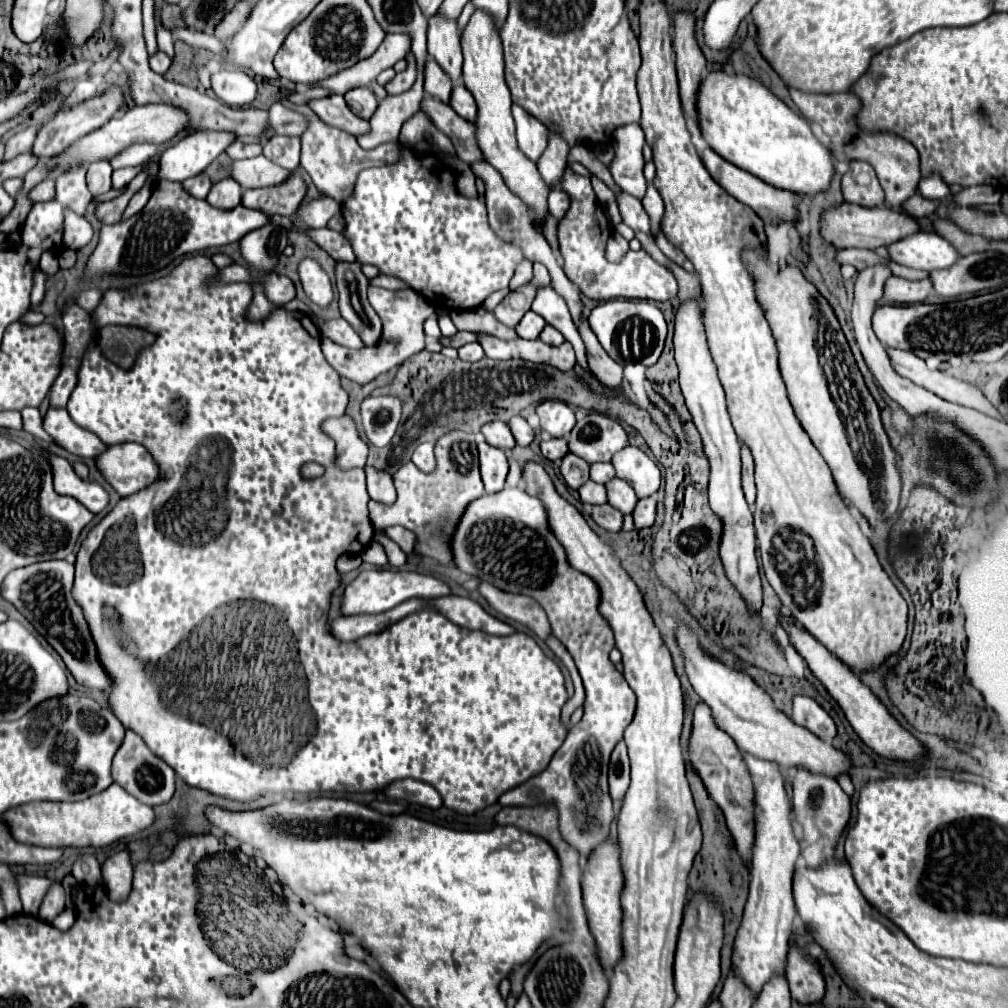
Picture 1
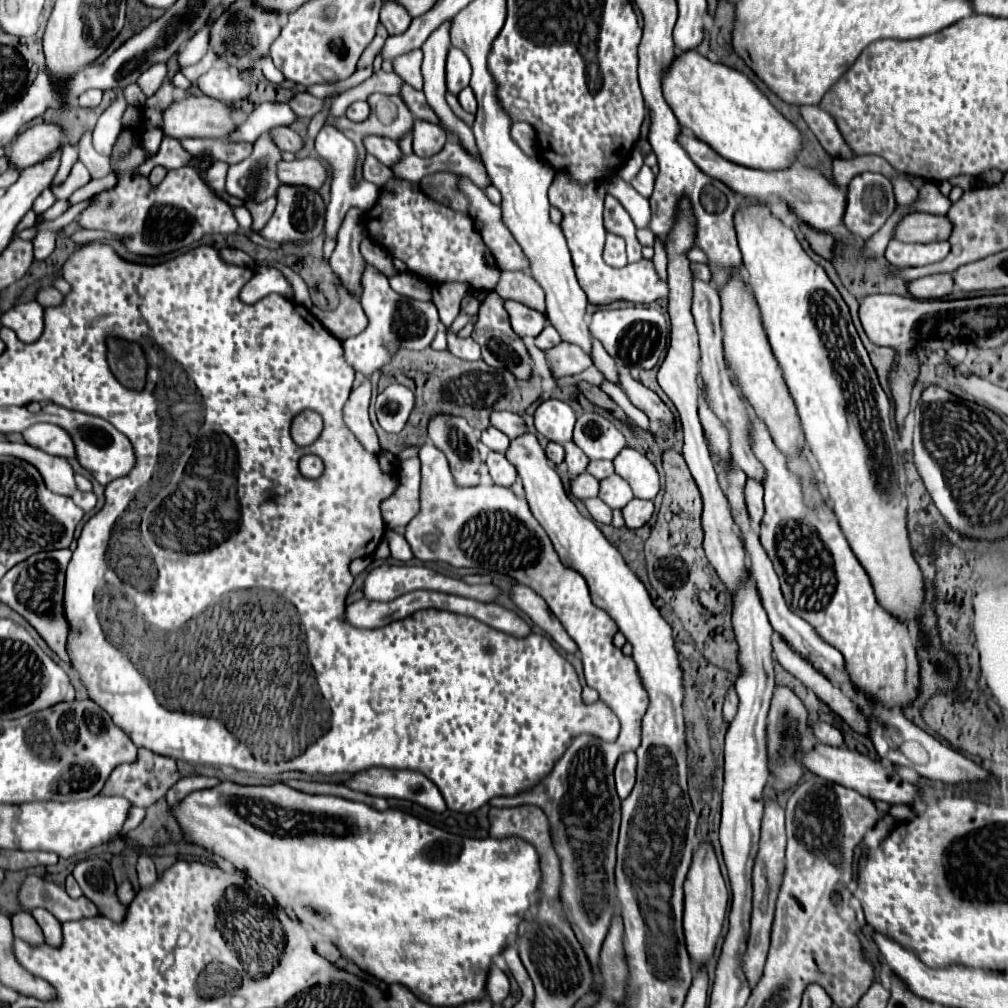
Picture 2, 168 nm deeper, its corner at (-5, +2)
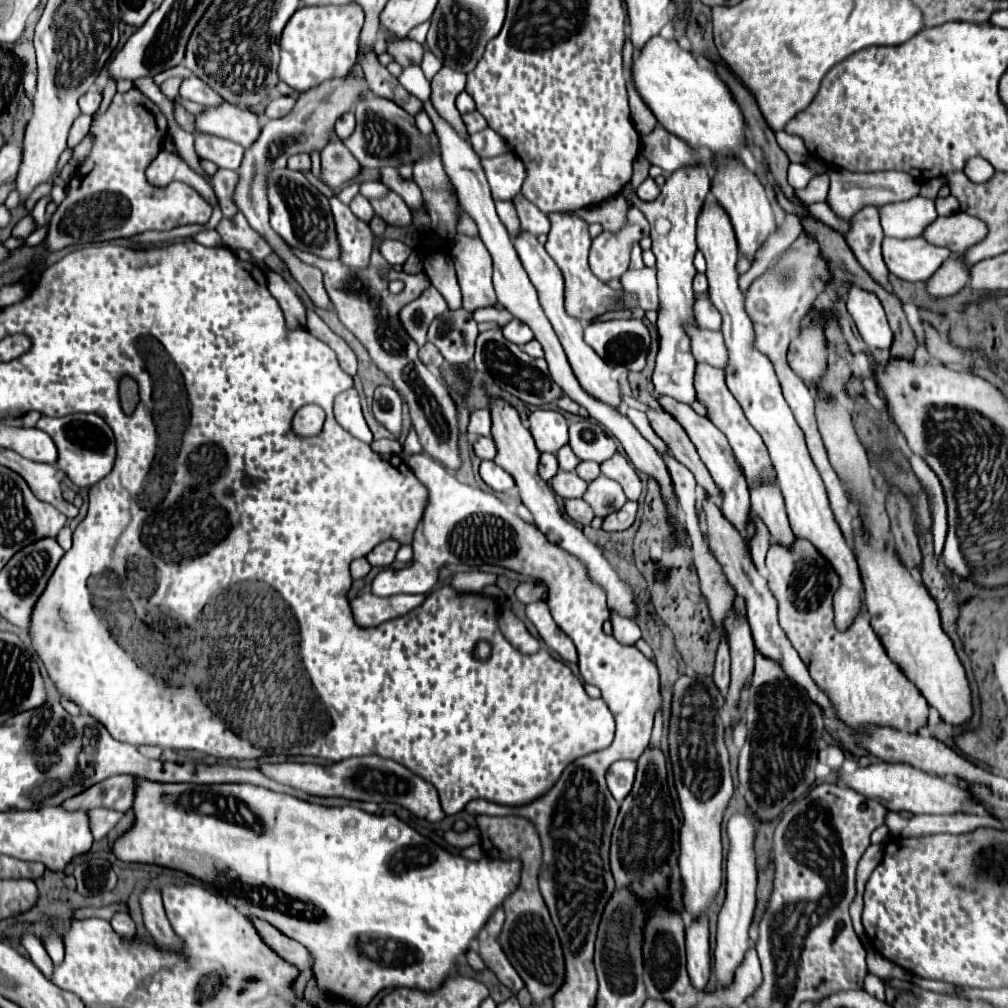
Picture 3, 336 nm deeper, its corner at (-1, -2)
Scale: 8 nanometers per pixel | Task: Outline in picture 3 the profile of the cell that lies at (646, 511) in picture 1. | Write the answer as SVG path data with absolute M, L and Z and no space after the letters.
M627 502L621 510L609 514L603 520L603 530L607 532L619 532L619 530L627 530L633 526L637 516L637 502Z

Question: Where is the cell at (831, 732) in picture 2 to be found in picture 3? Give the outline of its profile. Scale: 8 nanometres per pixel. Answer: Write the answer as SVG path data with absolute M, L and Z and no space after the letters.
M829 744L819 750L819 760L837 772L837 770L841 770L841 764L843 764L843 750L835 744Z

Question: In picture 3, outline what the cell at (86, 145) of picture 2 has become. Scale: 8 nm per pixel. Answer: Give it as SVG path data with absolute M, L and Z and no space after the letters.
M85 114L77 116L77 120L73 122L71 132L69 132L69 148L75 148L75 146L81 142L81 138L89 132L91 120L93 120L93 118L91 118L91 116L85 116Z

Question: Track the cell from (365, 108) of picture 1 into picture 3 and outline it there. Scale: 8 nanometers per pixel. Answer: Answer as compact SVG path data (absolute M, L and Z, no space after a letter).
M353 112L343 114L343 116L337 120L335 130L337 130L337 136L339 136L341 140L345 140L345 138L355 130L355 114L353 114Z

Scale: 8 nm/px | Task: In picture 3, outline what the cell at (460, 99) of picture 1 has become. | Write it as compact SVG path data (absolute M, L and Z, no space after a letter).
M461 92L457 96L457 110L461 114L467 114L467 112L473 112L475 110L475 102L473 102L473 98L467 92Z

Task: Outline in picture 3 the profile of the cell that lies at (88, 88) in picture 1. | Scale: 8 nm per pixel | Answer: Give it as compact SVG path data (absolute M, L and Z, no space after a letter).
M89 90L87 94L83 94L83 96L79 98L79 108L81 108L81 112L83 112L83 114L89 114L89 116L93 116L93 114L97 112L99 104L101 104L101 92L99 92L99 90Z

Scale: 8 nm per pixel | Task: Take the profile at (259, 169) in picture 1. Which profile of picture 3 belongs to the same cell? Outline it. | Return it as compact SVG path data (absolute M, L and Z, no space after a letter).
M343 142L327 144L323 148L323 162L319 180L329 188L339 188L359 172L359 162L353 154L343 146Z

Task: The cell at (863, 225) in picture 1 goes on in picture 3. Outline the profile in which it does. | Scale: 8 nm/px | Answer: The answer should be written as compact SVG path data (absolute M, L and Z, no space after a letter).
M955 212L951 216L939 216L933 220L927 230L923 230L921 238L925 238L929 244L945 246L953 254L961 254L965 248L983 240L985 234L987 228L979 218Z

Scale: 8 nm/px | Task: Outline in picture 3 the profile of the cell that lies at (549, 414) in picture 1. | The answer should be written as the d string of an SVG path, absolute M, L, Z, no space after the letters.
M539 408L539 410L531 412L529 422L531 422L529 430L535 438L535 444L537 444L539 452L557 454L557 450L569 442L567 420L561 412Z

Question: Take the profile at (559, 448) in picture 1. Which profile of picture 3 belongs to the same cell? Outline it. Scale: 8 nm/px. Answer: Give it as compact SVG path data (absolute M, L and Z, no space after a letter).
M549 452L541 454L541 462L539 462L539 474L541 474L541 478L545 482L549 482L557 474L557 470L559 470L559 464L557 464L555 454L549 454Z

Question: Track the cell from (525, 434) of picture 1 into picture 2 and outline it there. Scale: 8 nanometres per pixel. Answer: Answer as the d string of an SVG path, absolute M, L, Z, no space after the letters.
M497 410L497 412L493 412L493 414L489 416L489 422L491 422L491 426L495 426L495 428L501 430L503 434L507 434L509 438L517 438L517 434L527 432L525 422L521 420L521 416L513 414L513 412Z

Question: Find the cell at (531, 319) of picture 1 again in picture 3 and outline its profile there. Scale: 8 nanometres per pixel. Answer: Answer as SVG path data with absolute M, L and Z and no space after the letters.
M513 318L509 324L503 326L503 336L517 346L525 346L529 340L533 340L533 332L529 330L529 326L525 326L517 318Z

